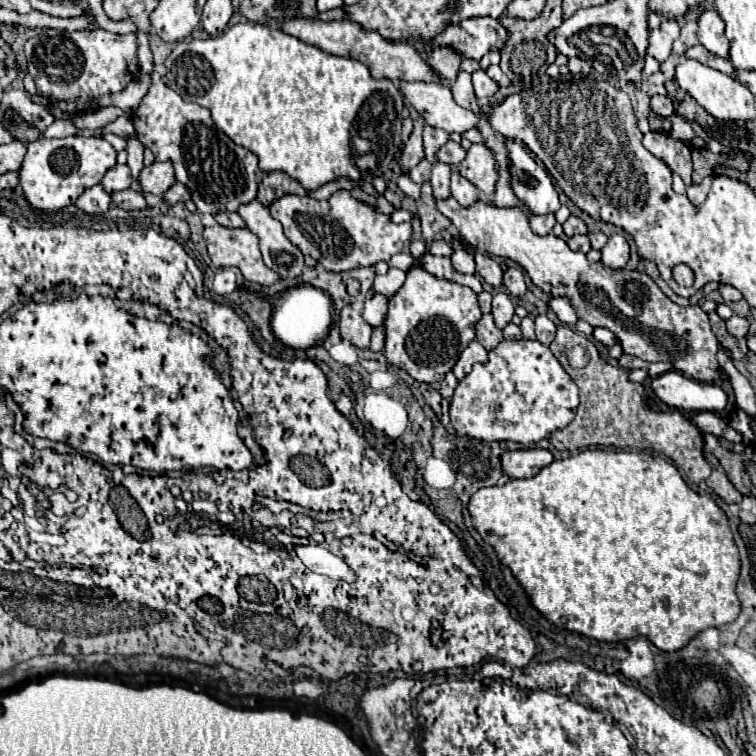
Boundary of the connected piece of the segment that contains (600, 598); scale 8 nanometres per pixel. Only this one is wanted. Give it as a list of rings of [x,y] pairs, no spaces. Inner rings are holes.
[[[588,448],[571,455],[566,460],[554,460],[550,466],[542,468],[532,478],[510,480],[504,486],[480,488],[480,492],[472,496],[468,510],[472,514],[474,528],[488,544],[494,546],[498,558],[512,568],[518,582],[526,588],[534,608],[538,608],[558,628],[566,628],[604,642],[618,642],[626,638],[646,636],[658,650],[674,652],[684,648],[702,630],[710,626],[720,628],[724,624],[730,624],[740,614],[740,600],[736,596],[736,584],[740,578],[740,554],[734,544],[728,516],[708,494],[700,496],[698,492],[694,492],[682,480],[676,466],[660,456],[652,456],[644,452]]]

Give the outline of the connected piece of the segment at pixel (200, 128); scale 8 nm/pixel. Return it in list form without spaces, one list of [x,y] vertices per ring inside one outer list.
[[[152,74],[152,86],[132,114],[132,122],[138,140],[152,150],[156,160],[174,162],[176,180],[190,188],[198,214],[214,214],[220,210],[236,212],[240,204],[256,198],[264,174],[258,166],[258,158],[250,150],[234,144],[222,130],[218,140],[210,112],[198,104],[184,102],[182,96],[168,88],[158,74]]]

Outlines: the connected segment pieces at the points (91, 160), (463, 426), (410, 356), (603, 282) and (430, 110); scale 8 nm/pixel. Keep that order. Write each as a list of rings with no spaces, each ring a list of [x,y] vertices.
[[[66,136],[66,138],[44,138],[28,144],[28,152],[24,156],[22,168],[20,168],[20,186],[24,188],[24,196],[28,202],[38,210],[60,210],[70,204],[74,204],[82,192],[94,184],[100,184],[104,174],[116,164],[116,150],[100,136]]]
[[[502,340],[488,356],[488,364],[476,364],[470,374],[460,380],[452,402],[450,402],[450,418],[458,436],[478,438],[478,440],[512,440],[512,442],[540,442],[554,430],[568,426],[576,414],[578,406],[578,388],[574,380],[566,374],[562,364],[552,356],[552,352],[540,344],[538,340]]]
[[[416,264],[408,270],[404,286],[388,302],[388,314],[384,320],[384,356],[392,366],[406,370],[418,382],[442,382],[464,348],[476,338],[476,324],[480,318],[478,296],[472,288],[446,278],[436,278]]]
[[[454,196],[434,198],[434,204],[458,228],[464,242],[484,254],[518,262],[546,294],[568,296],[580,320],[586,320],[590,326],[612,330],[622,344],[624,354],[646,362],[670,362],[678,372],[700,382],[712,382],[726,376],[720,372],[716,360],[718,340],[710,330],[708,314],[698,304],[674,304],[648,274],[628,268],[614,270],[604,262],[590,262],[586,254],[572,252],[562,238],[554,234],[534,234],[524,210],[518,206],[498,208],[486,200],[462,206]]]
[[[402,82],[400,88],[406,100],[434,128],[462,134],[480,122],[480,114],[454,102],[450,86],[444,82]]]

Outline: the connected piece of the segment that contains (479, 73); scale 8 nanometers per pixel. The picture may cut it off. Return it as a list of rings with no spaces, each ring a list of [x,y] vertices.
[[[476,70],[472,74],[472,84],[474,84],[478,100],[488,100],[498,90],[498,86],[492,82],[492,78],[484,70]]]

